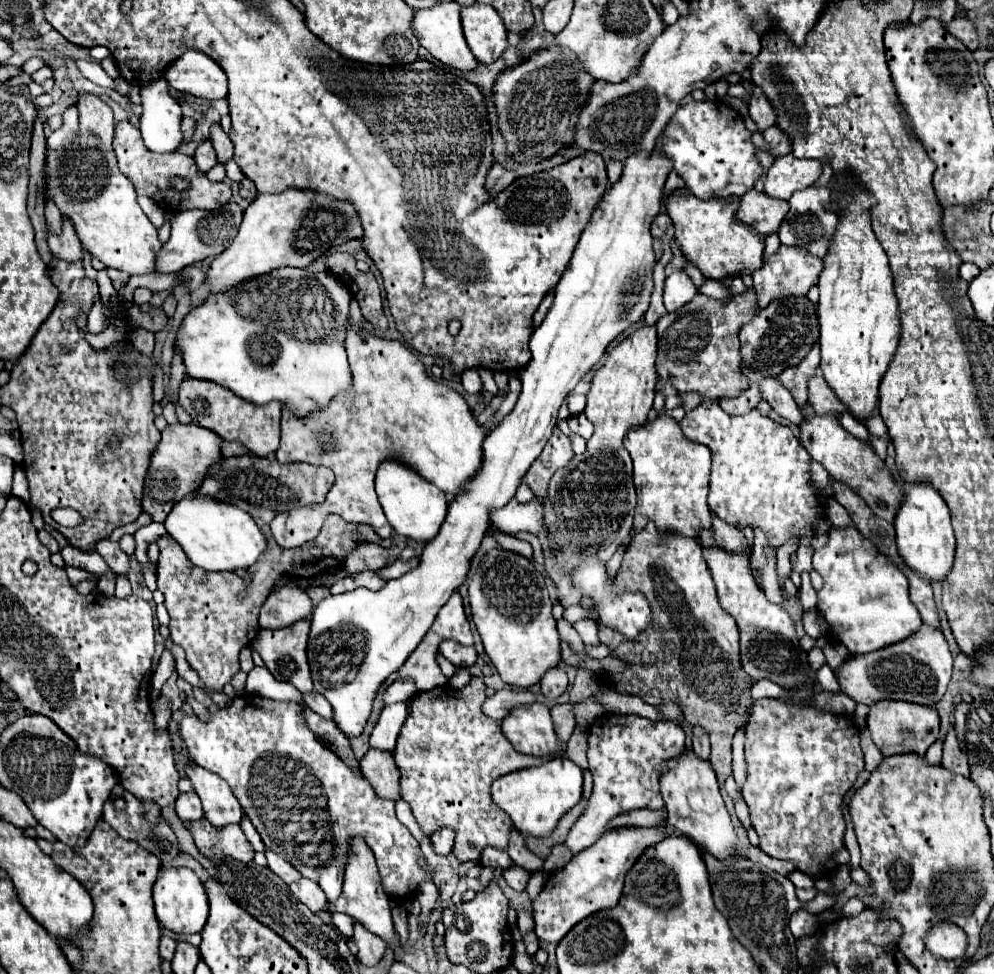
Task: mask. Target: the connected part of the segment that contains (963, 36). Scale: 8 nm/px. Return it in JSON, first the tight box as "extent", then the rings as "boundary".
{"extent":[946,17,978,51],"boundary":[[[954,17],[954,19],[946,25],[946,31],[948,31],[950,35],[954,35],[956,39],[960,39],[970,51],[978,49],[976,29],[974,29],[974,25],[972,25],[966,17]]]}

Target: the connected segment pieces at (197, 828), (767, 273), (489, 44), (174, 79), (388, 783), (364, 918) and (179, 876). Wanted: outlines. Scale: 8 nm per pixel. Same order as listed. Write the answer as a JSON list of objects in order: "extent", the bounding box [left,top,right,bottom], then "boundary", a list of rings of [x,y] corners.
[{"extent":[190,817,254,863],"boundary":[[[204,817],[190,823],[190,833],[196,841],[196,847],[206,857],[230,857],[244,863],[250,863],[254,857],[254,849],[248,843],[240,825],[228,825],[222,829],[214,829]]]},{"extent":[752,245,822,309],"boundary":[[[780,245],[780,249],[770,255],[766,259],[766,263],[762,265],[760,271],[752,273],[754,279],[754,291],[758,293],[758,305],[760,309],[766,307],[772,299],[778,297],[788,297],[788,295],[806,295],[808,289],[818,281],[822,273],[822,259],[812,255],[810,251],[802,249],[802,247],[788,247],[788,245]]]},{"extent":[460,3,508,63],"boundary":[[[474,3],[460,9],[462,29],[466,43],[472,55],[480,63],[496,61],[502,51],[508,47],[506,43],[506,27],[498,13],[484,3]]]},{"extent":[164,49,228,99],"boundary":[[[188,49],[170,65],[164,78],[174,89],[202,99],[222,99],[228,93],[224,71],[206,53]]]},{"extent":[360,749,400,799],"boundary":[[[368,749],[364,759],[360,761],[360,769],[370,779],[374,785],[376,793],[386,799],[400,799],[400,789],[398,789],[398,767],[394,763],[394,755],[384,751],[384,749]]]},{"extent":[334,839,396,945],"boundary":[[[362,839],[352,841],[350,861],[346,865],[346,875],[344,875],[344,891],[334,901],[334,909],[350,915],[352,919],[356,919],[362,927],[366,927],[368,931],[382,937],[386,945],[392,945],[392,941],[396,939],[394,923],[392,923],[392,915],[390,915],[390,899],[388,899],[386,893],[382,893],[382,885],[378,881],[378,869],[376,869],[374,855],[370,853],[370,849],[366,847],[366,843]]]},{"extent":[154,867,208,933],"boundary":[[[166,867],[154,883],[154,909],[162,927],[174,933],[200,933],[208,921],[208,895],[204,883],[188,867]]]}]

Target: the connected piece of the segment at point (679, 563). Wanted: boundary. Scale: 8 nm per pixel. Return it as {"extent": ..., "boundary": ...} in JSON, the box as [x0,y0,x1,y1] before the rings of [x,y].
{"extent":[600,523,750,783],"boundary":[[[648,523],[646,529],[636,533],[632,539],[622,567],[618,569],[618,589],[642,591],[646,593],[652,609],[654,609],[654,625],[658,629],[650,629],[650,633],[642,633],[642,637],[634,641],[626,641],[626,637],[618,633],[610,633],[610,629],[600,627],[600,643],[612,649],[614,657],[620,657],[630,663],[630,669],[620,675],[606,675],[602,681],[620,693],[632,693],[642,697],[650,705],[660,705],[662,701],[674,701],[682,707],[682,713],[690,725],[702,727],[712,743],[710,763],[716,771],[720,783],[732,773],[732,737],[736,729],[748,719],[750,707],[750,687],[748,675],[740,669],[740,649],[738,649],[738,627],[734,617],[730,617],[716,599],[716,585],[710,577],[708,565],[702,557],[702,547],[696,539],[678,535],[674,531],[660,531],[654,523]]]}

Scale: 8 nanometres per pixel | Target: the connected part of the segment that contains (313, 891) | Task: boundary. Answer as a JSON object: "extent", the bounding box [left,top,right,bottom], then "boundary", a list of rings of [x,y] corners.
{"extent":[290,879,326,911],"boundary":[[[300,879],[300,881],[296,881],[296,883],[290,883],[290,891],[294,893],[294,897],[300,901],[300,903],[304,903],[310,911],[322,911],[324,909],[324,905],[326,905],[326,895],[322,893],[322,889],[314,883],[314,881],[310,881],[310,879]]]}

